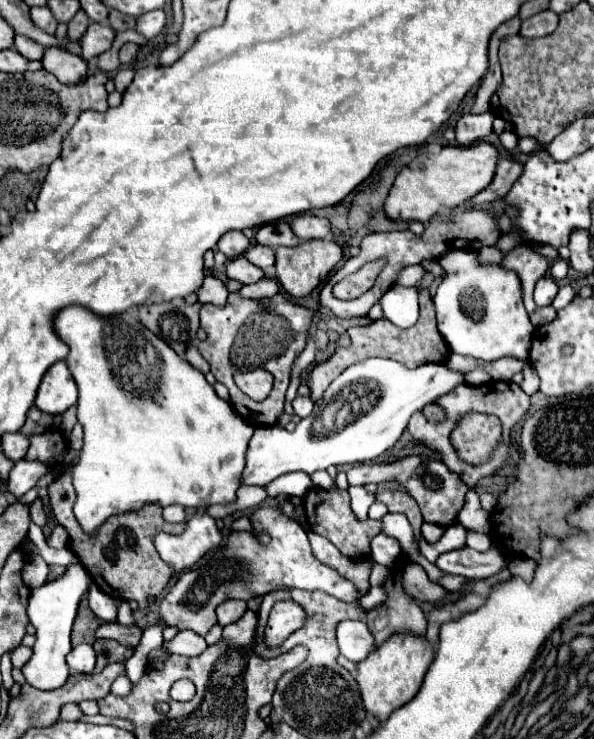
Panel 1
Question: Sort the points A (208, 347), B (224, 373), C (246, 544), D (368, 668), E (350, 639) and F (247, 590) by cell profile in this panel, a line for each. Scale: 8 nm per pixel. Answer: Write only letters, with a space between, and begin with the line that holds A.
A B
C F
D
E

